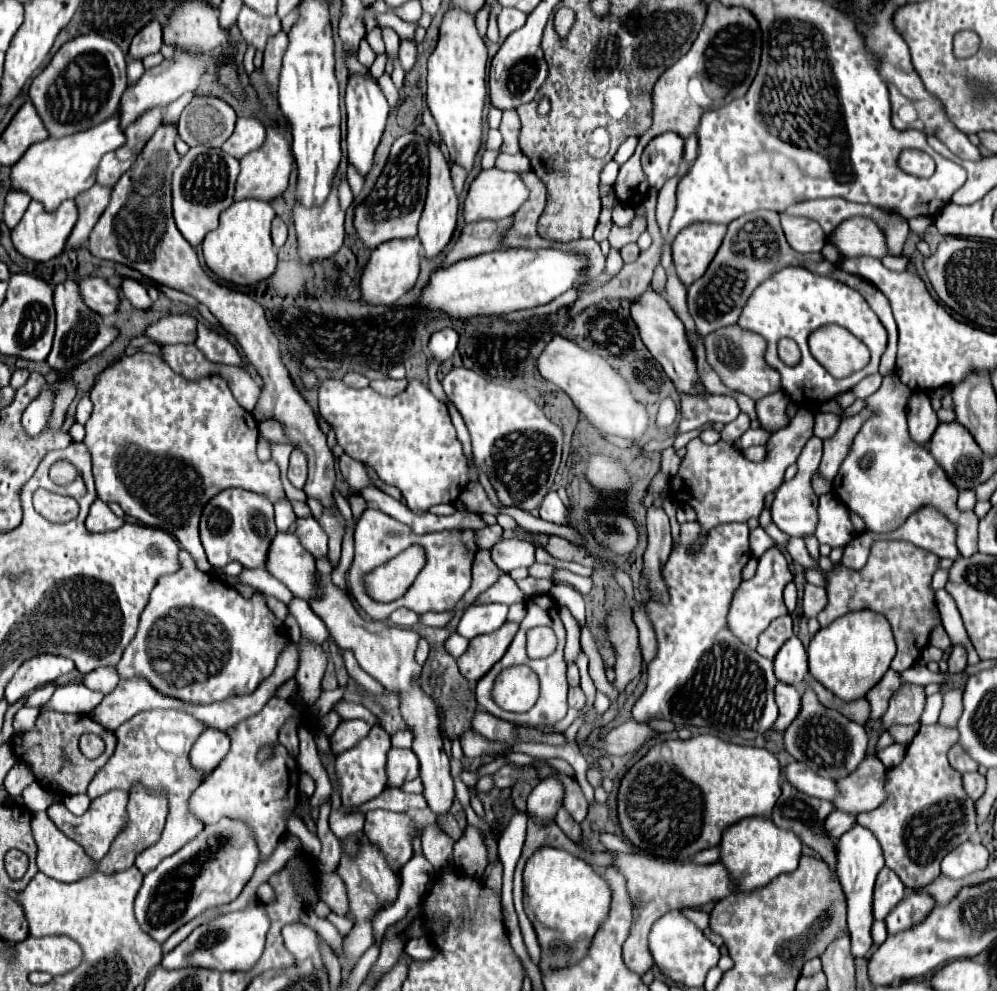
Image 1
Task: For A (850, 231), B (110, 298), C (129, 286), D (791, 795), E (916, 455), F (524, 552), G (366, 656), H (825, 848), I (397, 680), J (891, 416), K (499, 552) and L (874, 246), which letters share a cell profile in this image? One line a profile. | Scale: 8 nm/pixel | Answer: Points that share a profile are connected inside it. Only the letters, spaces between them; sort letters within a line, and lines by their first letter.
A L
B
C
D H
E J
F K
G I

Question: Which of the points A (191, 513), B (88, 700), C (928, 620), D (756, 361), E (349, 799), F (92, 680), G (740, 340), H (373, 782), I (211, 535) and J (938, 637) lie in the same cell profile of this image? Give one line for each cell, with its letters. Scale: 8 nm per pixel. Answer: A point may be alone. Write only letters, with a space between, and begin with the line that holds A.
A
B
C
D G
E H
F
I
J

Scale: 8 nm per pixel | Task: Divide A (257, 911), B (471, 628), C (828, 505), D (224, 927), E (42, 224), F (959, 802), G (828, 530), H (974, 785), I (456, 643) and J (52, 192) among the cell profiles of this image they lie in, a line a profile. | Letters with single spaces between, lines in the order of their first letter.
A D
B
C G
E
F
H
I
J

